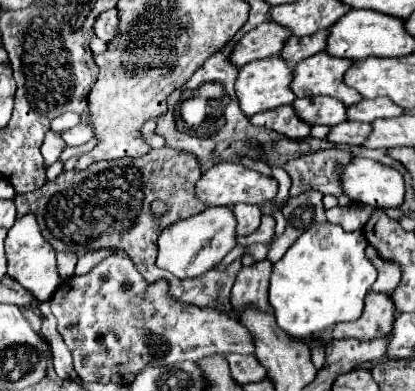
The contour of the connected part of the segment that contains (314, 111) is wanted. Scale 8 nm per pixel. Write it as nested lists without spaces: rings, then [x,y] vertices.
[[[304,97],[292,103],[296,115],[308,125],[334,127],[346,121],[346,107],[338,99],[330,97]]]

